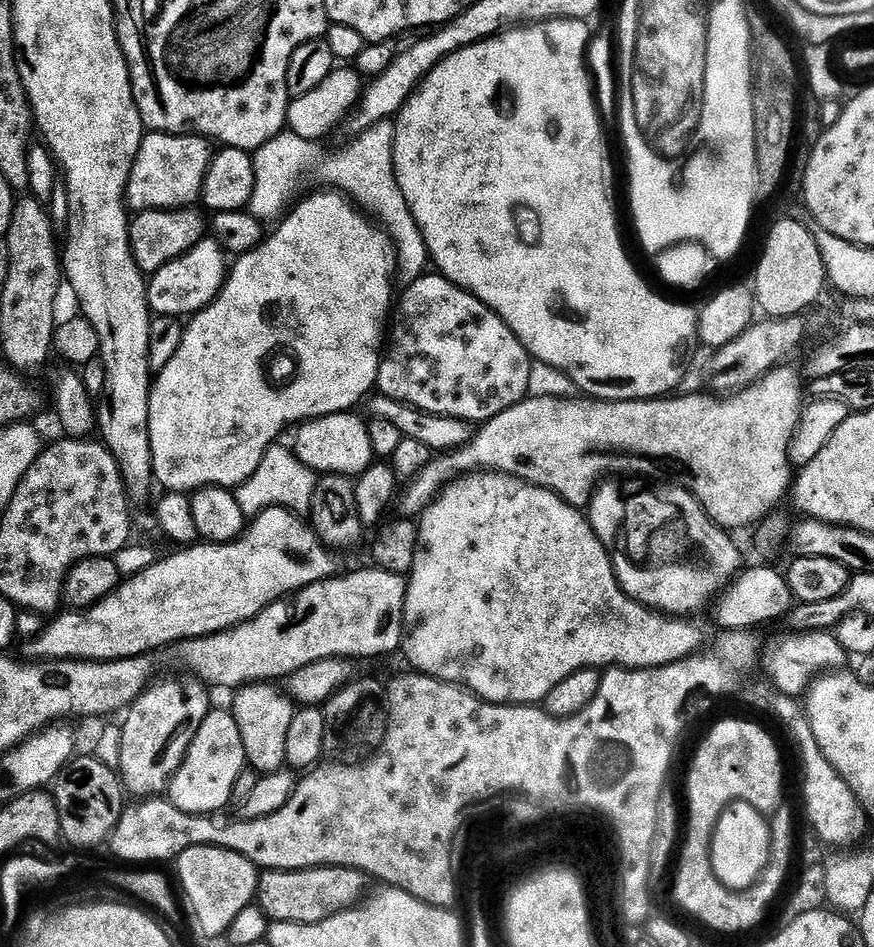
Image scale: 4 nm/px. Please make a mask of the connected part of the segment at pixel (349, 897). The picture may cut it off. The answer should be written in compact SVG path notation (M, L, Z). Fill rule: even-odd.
M301 868L299 872L264 870L258 876L258 907L267 914L269 921L282 924L317 924L340 912L347 912L361 903L365 873L357 868Z

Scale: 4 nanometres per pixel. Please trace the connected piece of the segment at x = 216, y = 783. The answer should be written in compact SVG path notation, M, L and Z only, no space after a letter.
M231 711L211 712L201 719L200 728L190 742L180 769L168 781L167 799L183 812L215 814L219 808L226 807L232 800L232 791L236 788L240 771L246 768L244 747Z

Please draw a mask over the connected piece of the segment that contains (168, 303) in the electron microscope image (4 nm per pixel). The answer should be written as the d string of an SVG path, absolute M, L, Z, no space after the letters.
M215 238L199 240L186 254L151 273L148 285L148 306L157 317L191 317L216 301L226 279L226 253Z

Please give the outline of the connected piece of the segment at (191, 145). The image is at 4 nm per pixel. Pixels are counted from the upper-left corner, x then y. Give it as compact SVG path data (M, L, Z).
M152 132L145 135L128 179L127 207L132 210L177 208L199 201L213 155L213 145L199 134Z

